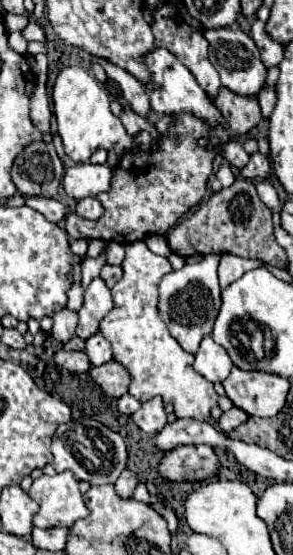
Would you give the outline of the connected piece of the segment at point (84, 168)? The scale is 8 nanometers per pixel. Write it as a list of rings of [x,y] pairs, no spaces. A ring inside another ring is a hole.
[[[80,163],[64,173],[64,189],[74,199],[84,197],[96,197],[98,193],[104,193],[110,189],[114,177],[114,167],[110,165],[92,165],[92,163]]]

